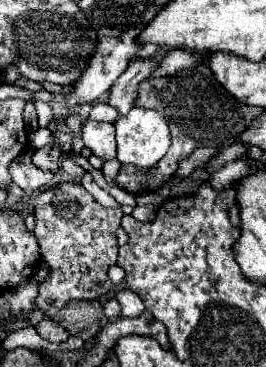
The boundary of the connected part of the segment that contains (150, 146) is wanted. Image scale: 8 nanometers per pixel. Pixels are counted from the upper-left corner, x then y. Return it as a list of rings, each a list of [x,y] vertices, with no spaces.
[[[132,108],[126,120],[116,124],[118,160],[140,168],[152,168],[170,148],[172,136],[164,116],[156,110]]]

